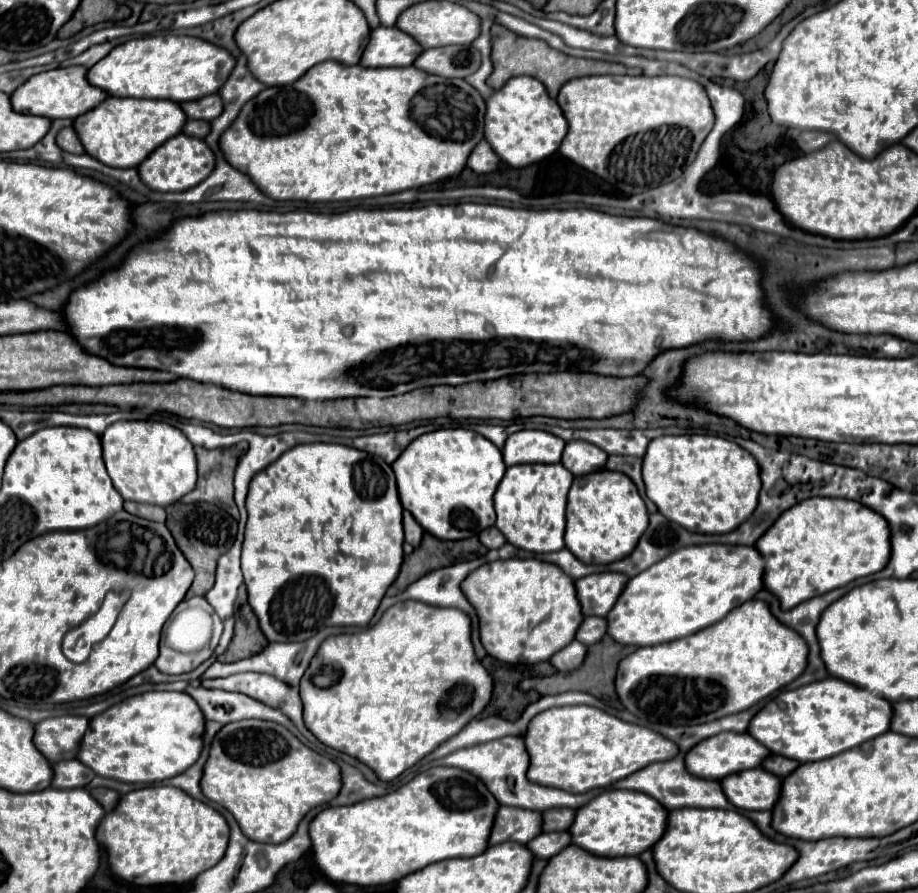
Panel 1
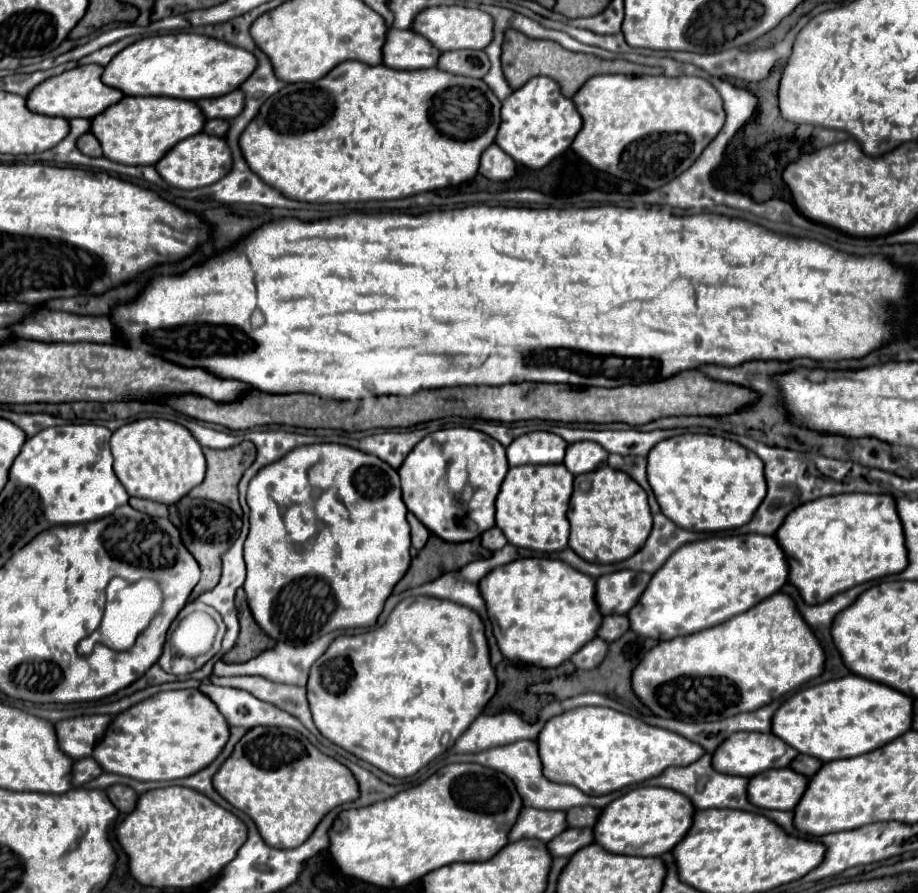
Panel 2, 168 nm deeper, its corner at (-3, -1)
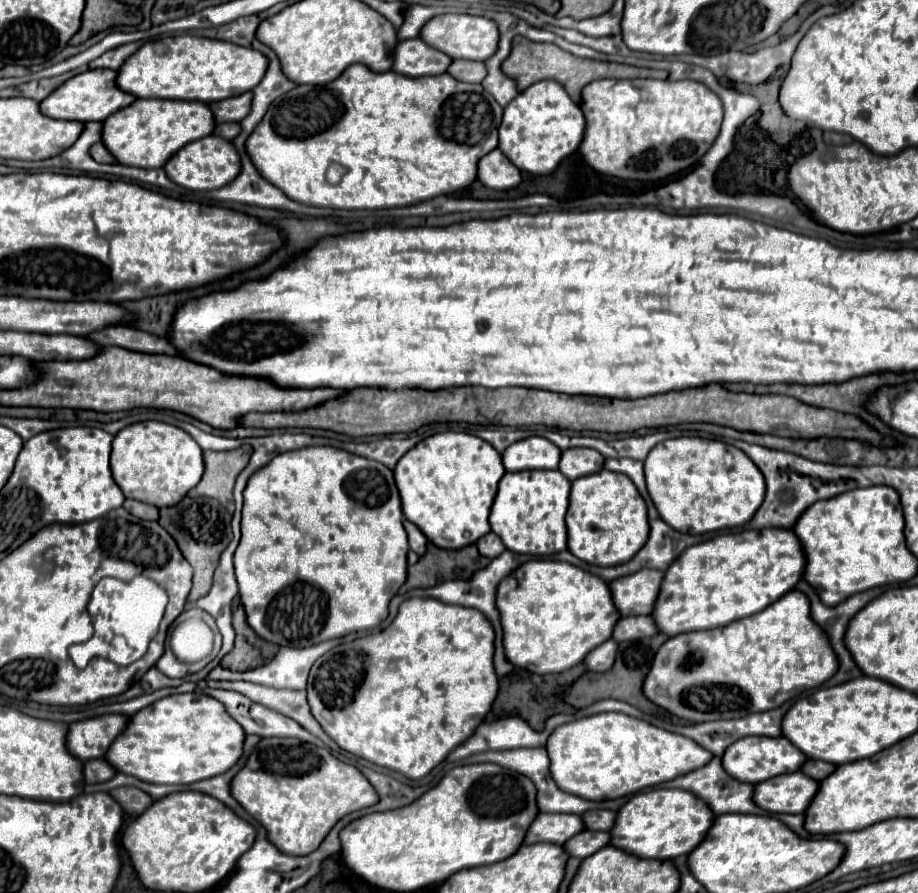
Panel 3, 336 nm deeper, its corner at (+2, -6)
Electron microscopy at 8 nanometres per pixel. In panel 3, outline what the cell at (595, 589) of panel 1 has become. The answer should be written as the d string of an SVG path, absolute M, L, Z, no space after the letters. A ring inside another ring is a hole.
M639 570L635 574L613 580L611 590L615 598L615 606L621 616L633 614L651 614L657 602L657 594L661 590L663 572L659 570Z

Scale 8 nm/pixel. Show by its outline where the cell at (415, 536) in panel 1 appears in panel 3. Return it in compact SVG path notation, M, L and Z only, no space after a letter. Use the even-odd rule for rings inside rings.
M403 520L403 524L405 524L407 536L409 536L409 548L411 548L415 554L423 556L423 554L425 554L425 546L427 546L425 534L423 534L415 524L411 524L409 520Z

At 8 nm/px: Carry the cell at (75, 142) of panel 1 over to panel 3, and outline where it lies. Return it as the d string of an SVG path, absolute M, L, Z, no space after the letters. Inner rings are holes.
M97 142L97 144L91 148L91 156L93 156L93 160L103 162L103 164L115 164L115 162L117 162L115 156L113 156L101 142Z

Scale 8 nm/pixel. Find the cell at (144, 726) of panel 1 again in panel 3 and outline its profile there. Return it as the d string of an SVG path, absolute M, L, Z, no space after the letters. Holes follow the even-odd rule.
M201 692L173 694L167 698L161 698L155 704L133 714L125 732L111 744L105 758L111 760L111 764L119 772L135 776L145 782L193 784L193 782L213 778L213 776L219 776L219 774L225 774L227 770L231 770L243 756L243 744L245 744L243 728L239 728L237 720L233 716L229 716L229 712L223 708L223 704L219 700L215 700L207 694L201 694Z

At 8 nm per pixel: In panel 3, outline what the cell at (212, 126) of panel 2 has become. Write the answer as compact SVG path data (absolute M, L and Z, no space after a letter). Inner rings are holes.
M217 124L215 126L215 136L221 136L225 140L233 140L241 132L241 124Z

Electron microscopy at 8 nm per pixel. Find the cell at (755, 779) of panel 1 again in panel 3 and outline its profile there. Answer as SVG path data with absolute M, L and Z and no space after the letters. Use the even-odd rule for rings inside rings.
M803 772L781 774L757 784L753 800L767 812L801 814L811 804L815 788L819 788L819 782L803 776Z

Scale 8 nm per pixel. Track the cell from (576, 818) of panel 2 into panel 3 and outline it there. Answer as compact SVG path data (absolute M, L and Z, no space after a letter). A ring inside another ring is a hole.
M589 810L583 814L585 828L589 830L611 830L615 824L617 812L613 810Z

